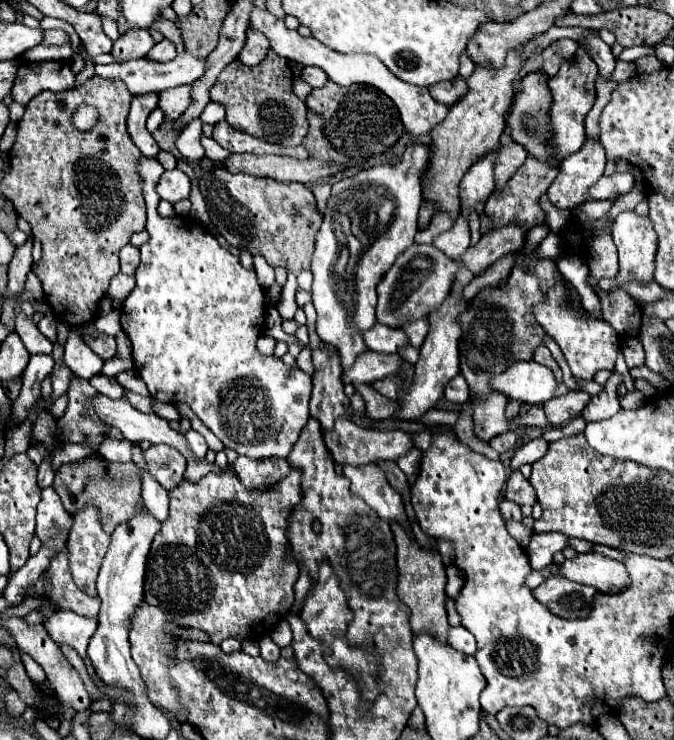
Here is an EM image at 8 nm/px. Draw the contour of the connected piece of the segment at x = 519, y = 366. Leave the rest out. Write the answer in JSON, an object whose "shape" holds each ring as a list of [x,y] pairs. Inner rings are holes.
{"shape":[[[516,361],[504,373],[494,377],[494,391],[520,403],[542,405],[554,397],[556,381],[548,367],[536,361]]]}

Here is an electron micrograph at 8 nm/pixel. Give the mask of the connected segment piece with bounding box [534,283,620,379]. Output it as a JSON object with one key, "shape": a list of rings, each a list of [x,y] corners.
{"shape":[[[556,283],[548,291],[548,301],[544,305],[534,307],[536,321],[544,327],[544,331],[558,343],[562,349],[566,363],[570,365],[570,371],[576,379],[592,379],[596,371],[610,369],[614,371],[616,361],[616,341],[620,341],[620,335],[612,329],[610,323],[596,319],[590,313],[584,313],[580,309],[572,309],[568,303],[568,293],[562,283]]]}

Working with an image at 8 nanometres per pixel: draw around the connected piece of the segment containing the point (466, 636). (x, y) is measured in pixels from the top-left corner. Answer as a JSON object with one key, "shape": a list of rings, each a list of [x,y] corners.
{"shape":[[[458,625],[458,627],[450,627],[448,643],[450,643],[454,649],[466,653],[466,655],[474,655],[474,653],[476,653],[476,639],[474,639],[474,635],[472,635],[468,629],[460,627],[460,625]]]}

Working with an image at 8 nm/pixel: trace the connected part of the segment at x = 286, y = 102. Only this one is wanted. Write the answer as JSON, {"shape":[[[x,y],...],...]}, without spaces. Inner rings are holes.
{"shape":[[[272,49],[260,65],[246,67],[242,63],[230,63],[218,75],[210,89],[212,101],[226,107],[226,121],[230,127],[242,133],[250,133],[258,139],[296,147],[308,133],[306,105],[292,93],[292,71],[284,57],[278,57]]]}

